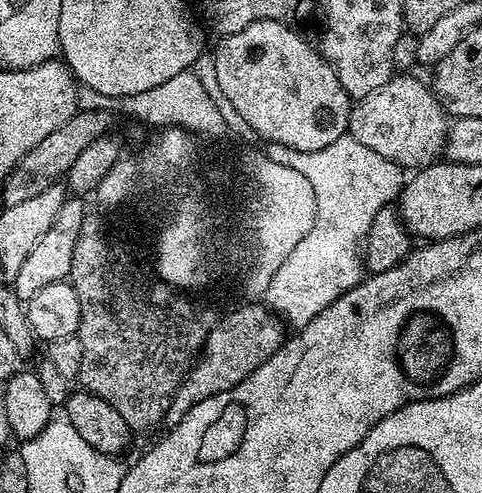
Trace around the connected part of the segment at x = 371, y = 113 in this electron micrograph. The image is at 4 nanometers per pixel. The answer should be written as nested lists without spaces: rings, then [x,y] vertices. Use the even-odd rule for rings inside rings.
[[[394,76],[378,92],[359,99],[348,117],[348,134],[401,168],[423,168],[441,157],[450,118],[429,87],[408,77],[412,76]]]

